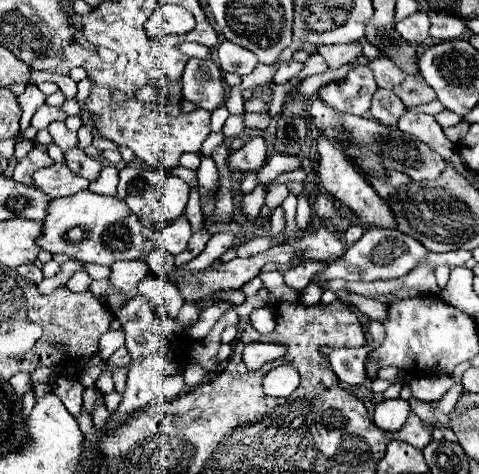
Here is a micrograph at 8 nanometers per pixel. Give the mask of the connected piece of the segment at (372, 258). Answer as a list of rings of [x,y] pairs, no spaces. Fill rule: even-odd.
[[[366,229],[364,235],[350,245],[344,255],[338,257],[336,263],[330,263],[330,267],[318,277],[322,279],[344,279],[344,281],[376,281],[376,279],[396,279],[414,269],[414,265],[422,259],[426,253],[426,247],[418,243],[416,239],[410,239],[410,235],[400,233],[398,229]]]

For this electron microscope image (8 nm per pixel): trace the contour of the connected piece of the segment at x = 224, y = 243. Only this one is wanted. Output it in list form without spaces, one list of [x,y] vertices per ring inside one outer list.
[[[226,231],[226,233],[214,233],[212,239],[208,241],[206,249],[202,251],[202,255],[198,255],[196,259],[192,259],[192,261],[190,261],[188,265],[184,265],[182,269],[186,269],[186,271],[206,269],[206,267],[212,265],[226,249],[234,247],[234,243],[236,243],[236,237],[234,237],[230,231]]]

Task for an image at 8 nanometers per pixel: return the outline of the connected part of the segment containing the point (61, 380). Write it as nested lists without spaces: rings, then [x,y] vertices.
[[[58,377],[54,381],[54,391],[60,395],[62,403],[66,405],[66,409],[78,417],[80,415],[80,407],[82,407],[82,393],[84,393],[84,385],[76,379],[66,379],[66,377]]]

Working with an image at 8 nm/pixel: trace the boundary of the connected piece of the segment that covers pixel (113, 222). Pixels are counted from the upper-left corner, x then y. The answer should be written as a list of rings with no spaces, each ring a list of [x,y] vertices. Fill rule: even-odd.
[[[80,191],[78,195],[52,199],[48,203],[48,213],[44,217],[42,235],[36,239],[36,245],[48,253],[64,253],[70,259],[90,261],[100,265],[110,265],[120,259],[142,259],[154,249],[152,237],[146,237],[146,227],[128,227],[128,205],[122,199],[98,195],[92,191]],[[72,227],[84,229],[84,239],[70,243],[66,231]]]

